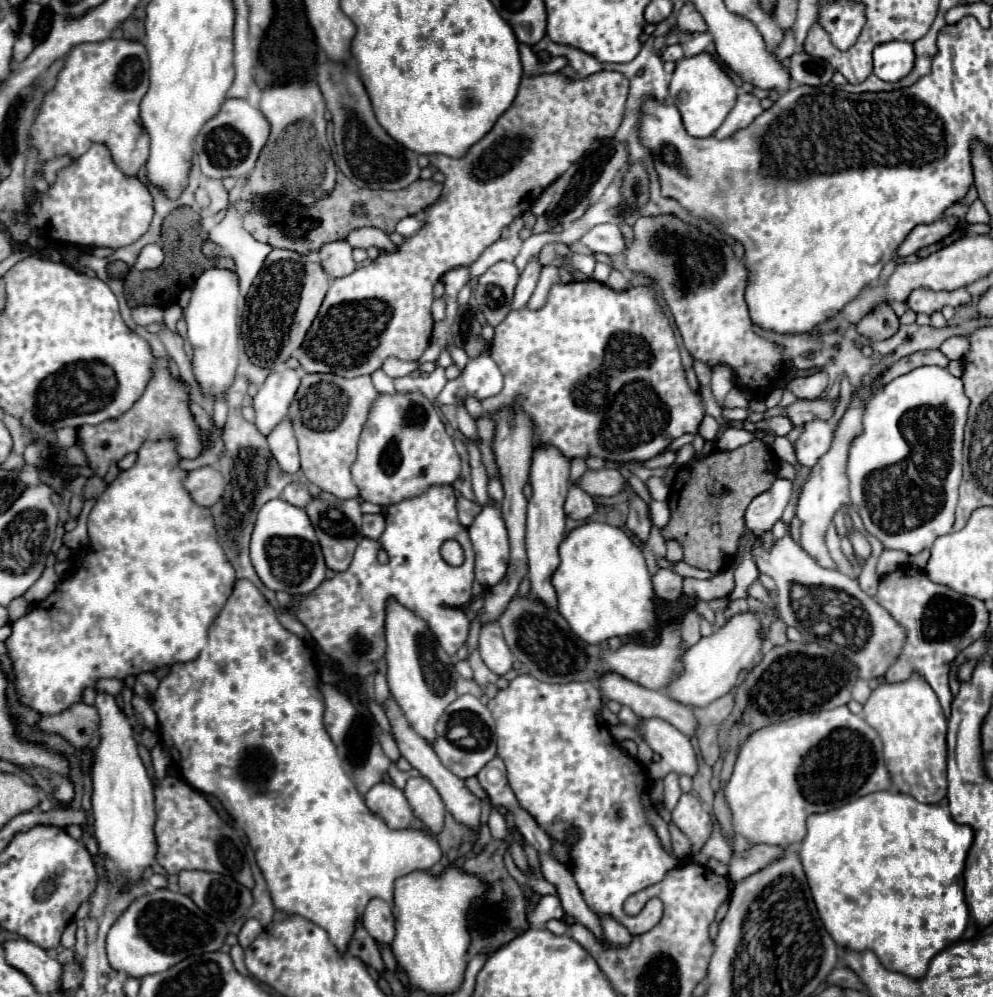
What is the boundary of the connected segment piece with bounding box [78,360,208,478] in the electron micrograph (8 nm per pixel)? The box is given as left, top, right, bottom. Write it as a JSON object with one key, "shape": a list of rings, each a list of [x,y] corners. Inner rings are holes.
{"shape":[[[156,360],[154,376],[152,376],[146,392],[140,396],[140,400],[122,418],[106,420],[106,422],[96,424],[96,426],[78,428],[82,448],[90,460],[90,468],[100,478],[106,476],[108,466],[112,462],[122,460],[130,452],[138,452],[138,448],[142,446],[144,440],[160,440],[160,438],[176,436],[178,452],[184,458],[196,458],[208,446],[208,442],[202,440],[200,428],[196,426],[192,412],[186,404],[186,400],[188,400],[186,384],[180,380],[174,380],[166,366],[168,366],[166,360]]]}

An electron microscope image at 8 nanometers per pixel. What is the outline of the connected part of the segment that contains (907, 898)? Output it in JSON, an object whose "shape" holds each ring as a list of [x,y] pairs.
{"shape":[[[890,790],[866,794],[858,800],[844,804],[840,808],[834,808],[830,812],[814,814],[814,816],[810,816],[810,820],[806,820],[806,824],[808,824],[808,834],[800,846],[800,860],[804,866],[806,878],[808,878],[808,886],[810,886],[816,910],[824,922],[824,928],[830,932],[830,936],[834,938],[834,942],[838,946],[852,948],[852,950],[872,950],[884,968],[890,968],[892,972],[902,972],[912,978],[922,978],[928,970],[930,960],[938,952],[948,948],[952,942],[962,938],[962,934],[968,926],[968,920],[970,920],[968,904],[964,898],[964,862],[966,862],[966,854],[974,840],[974,832],[970,826],[956,824],[952,820],[952,816],[938,804],[922,804],[922,802],[914,800],[910,794],[890,792]]]}

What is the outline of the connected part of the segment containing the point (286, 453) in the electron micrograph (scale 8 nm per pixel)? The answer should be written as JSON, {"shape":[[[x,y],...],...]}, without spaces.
{"shape":[[[284,418],[268,436],[270,452],[278,460],[280,468],[284,472],[298,472],[300,470],[300,458],[298,458],[298,446],[296,446],[296,436],[294,428],[288,418]]]}

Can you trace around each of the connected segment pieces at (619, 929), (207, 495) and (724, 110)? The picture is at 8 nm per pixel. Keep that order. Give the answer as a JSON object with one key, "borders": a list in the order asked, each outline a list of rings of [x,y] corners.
{"borders":[[[[600,916],[600,924],[602,924],[602,930],[604,930],[604,938],[608,942],[612,942],[614,946],[626,946],[630,944],[630,932],[620,924],[616,922],[612,916]]],[[[204,466],[204,468],[190,472],[184,486],[196,504],[214,506],[222,498],[226,480],[222,480],[222,474],[216,468]]],[[[702,52],[676,62],[676,70],[670,82],[670,98],[678,106],[688,134],[696,138],[706,138],[718,130],[718,126],[724,122],[724,118],[736,104],[736,84],[712,58],[712,54]]]]}

